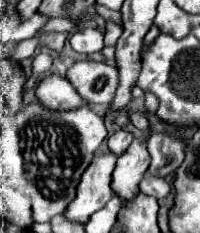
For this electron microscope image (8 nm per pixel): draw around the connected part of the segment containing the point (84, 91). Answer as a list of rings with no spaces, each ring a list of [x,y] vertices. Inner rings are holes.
[[[76,61],[66,79],[74,85],[86,105],[108,105],[118,89],[118,69],[98,61]]]

